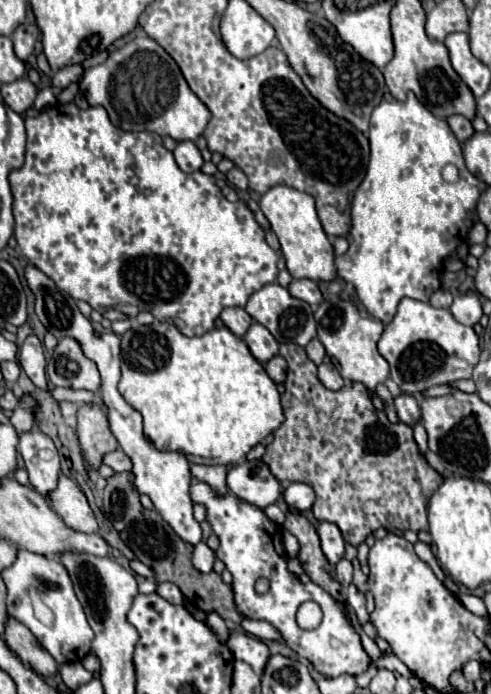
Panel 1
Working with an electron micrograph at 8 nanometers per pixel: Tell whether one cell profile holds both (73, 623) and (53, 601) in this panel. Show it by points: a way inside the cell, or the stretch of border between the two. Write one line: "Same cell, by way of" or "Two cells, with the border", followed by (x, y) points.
Same cell, by way of (62, 614)

